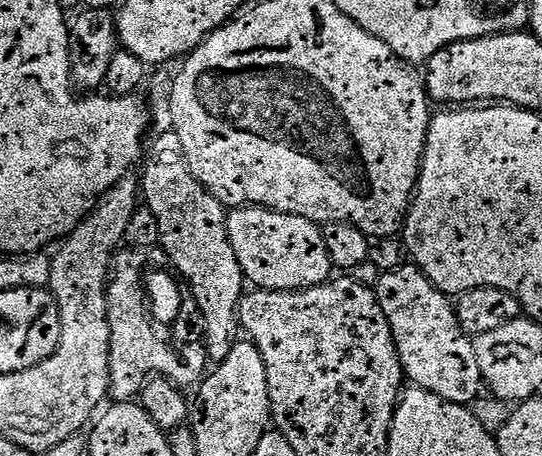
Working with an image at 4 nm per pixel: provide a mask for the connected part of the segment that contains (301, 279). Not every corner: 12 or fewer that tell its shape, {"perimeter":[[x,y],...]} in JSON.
{"perimeter":[[246,206],[225,225],[250,285],[290,292],[334,275],[321,228]]}

